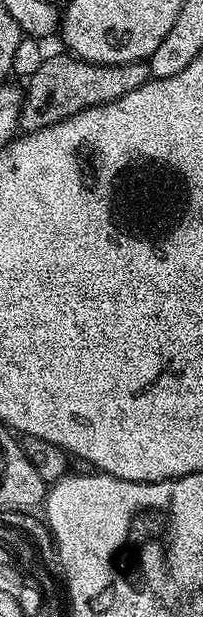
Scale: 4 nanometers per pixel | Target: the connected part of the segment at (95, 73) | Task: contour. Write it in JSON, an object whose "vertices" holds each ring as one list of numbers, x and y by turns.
{"vertices":[[68,52,60,53,54,58,53,55,46,57,39,72,35,72,27,80,19,123,22,131,47,128,92,106,102,106,119,100,127,96,127,92,135,92,135,88,139,88,151,78,148,61,132,62,126,66,95,66,74,58]]}

